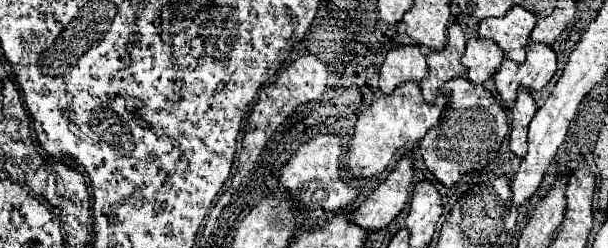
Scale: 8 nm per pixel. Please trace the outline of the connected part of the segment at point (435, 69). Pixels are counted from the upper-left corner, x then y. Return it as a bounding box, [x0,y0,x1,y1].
[420,24,466,102]

